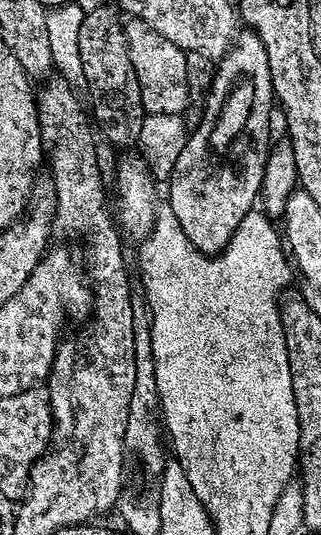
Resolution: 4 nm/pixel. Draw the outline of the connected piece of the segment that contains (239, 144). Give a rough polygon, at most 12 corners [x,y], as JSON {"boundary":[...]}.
{"boundary":[[240,30],[169,178],[202,255],[260,198],[276,102]]}

